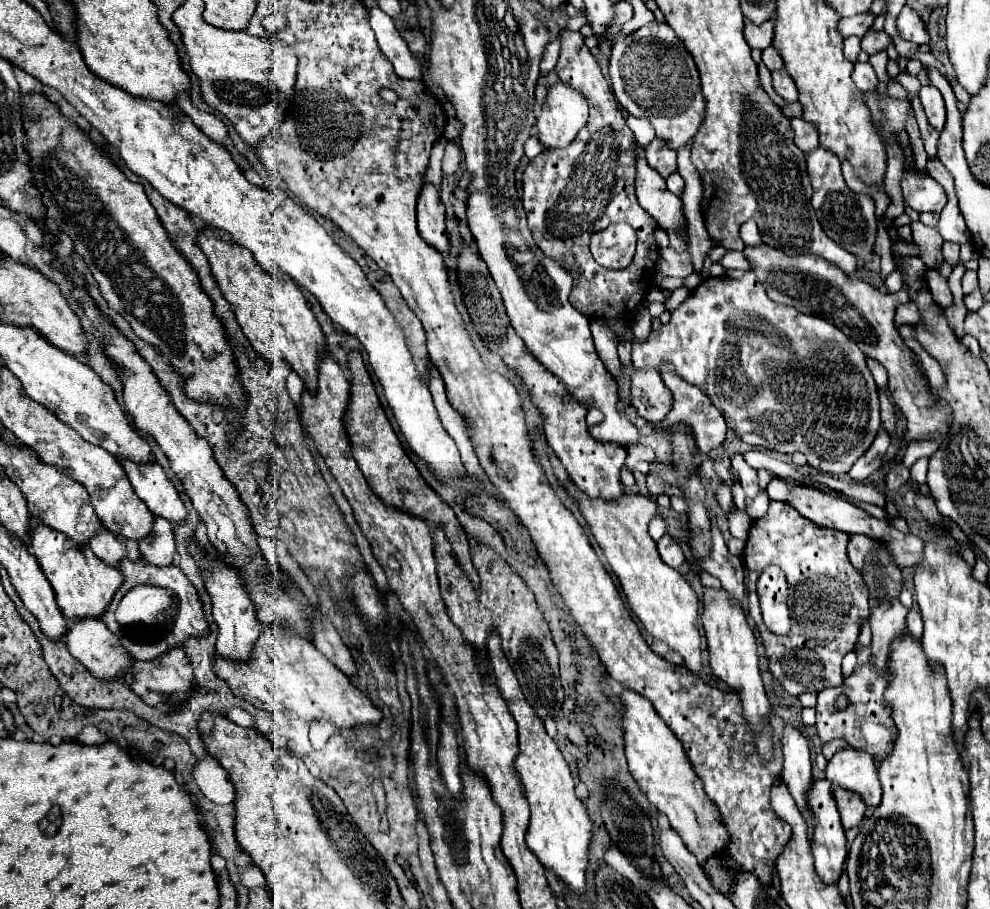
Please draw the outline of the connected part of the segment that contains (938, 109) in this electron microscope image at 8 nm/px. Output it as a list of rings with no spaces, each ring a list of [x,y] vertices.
[[[922,86],[920,100],[928,116],[928,122],[940,132],[946,124],[946,108],[944,108],[944,98],[940,90],[936,90],[936,86]]]

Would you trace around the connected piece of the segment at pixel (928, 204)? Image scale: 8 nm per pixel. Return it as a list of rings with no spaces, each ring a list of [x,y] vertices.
[[[918,172],[902,174],[902,190],[908,206],[916,212],[936,212],[940,214],[946,206],[944,188],[930,176],[920,176]]]

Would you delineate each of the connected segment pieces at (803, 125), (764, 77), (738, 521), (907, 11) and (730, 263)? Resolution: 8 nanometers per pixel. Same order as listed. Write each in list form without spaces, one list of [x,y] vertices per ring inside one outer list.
[[[792,118],[790,124],[792,124],[792,130],[794,130],[794,144],[806,154],[812,152],[818,146],[818,130],[816,130],[816,126],[806,122],[804,118]]]
[[[763,63],[758,65],[758,73],[760,84],[770,99],[778,106],[786,106],[788,103],[783,98],[780,98],[773,89],[771,72]]]
[[[736,510],[736,512],[732,512],[732,516],[730,516],[728,522],[730,522],[730,534],[732,534],[734,538],[746,540],[748,528],[750,528],[750,524],[752,524],[752,520],[748,518],[748,514],[746,514],[744,510]]]
[[[904,6],[898,16],[898,32],[904,40],[914,42],[914,44],[928,44],[930,42],[930,34],[926,30],[926,24],[910,6]]]
[[[726,252],[720,260],[720,264],[728,270],[728,268],[744,268],[748,270],[748,262],[744,260],[744,254],[742,252]]]

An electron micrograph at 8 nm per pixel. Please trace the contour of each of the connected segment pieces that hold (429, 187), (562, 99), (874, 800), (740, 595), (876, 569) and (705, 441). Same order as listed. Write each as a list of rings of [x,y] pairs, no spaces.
[[[424,184],[418,194],[418,230],[422,238],[434,246],[436,250],[448,248],[446,238],[446,220],[444,220],[444,204],[440,200],[440,188],[434,184]]]
[[[556,82],[536,120],[538,138],[546,148],[566,148],[586,122],[588,102],[584,96],[572,86]]]
[[[850,746],[838,750],[826,766],[826,778],[836,786],[858,792],[864,798],[866,806],[874,808],[880,804],[882,790],[878,770],[874,758],[868,752]]]
[[[712,524],[712,552],[702,560],[702,566],[708,574],[716,576],[722,582],[722,588],[736,598],[740,604],[744,600],[744,562],[740,556],[732,556],[726,548],[726,542],[716,524]]]
[[[850,536],[848,556],[850,556],[852,566],[856,566],[858,570],[864,572],[864,580],[866,580],[868,590],[870,590],[870,608],[872,608],[872,614],[870,614],[870,628],[872,628],[870,660],[876,666],[876,670],[882,670],[886,666],[886,658],[888,658],[888,652],[890,652],[890,642],[906,630],[908,608],[904,608],[902,602],[898,600],[900,590],[902,590],[902,574],[894,566],[886,548],[880,542],[868,538],[868,536]]]
[[[666,364],[666,378],[670,378],[670,384],[682,384],[682,386],[674,386],[672,388],[674,406],[672,406],[670,414],[664,418],[664,422],[660,422],[658,426],[660,428],[672,428],[674,424],[680,422],[680,414],[682,414],[682,420],[692,428],[692,434],[694,434],[696,444],[698,444],[698,450],[702,454],[710,454],[712,450],[720,448],[724,444],[724,438],[726,438],[726,422],[724,422],[724,416],[714,408],[714,404],[710,402],[710,398],[700,392],[700,388],[696,388],[694,384],[688,384],[686,380],[680,380],[676,376],[676,372],[672,370],[672,366],[668,366],[668,364]]]

